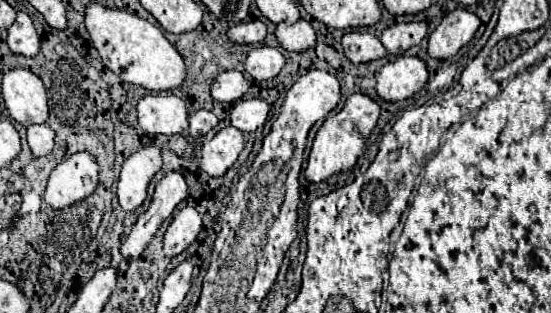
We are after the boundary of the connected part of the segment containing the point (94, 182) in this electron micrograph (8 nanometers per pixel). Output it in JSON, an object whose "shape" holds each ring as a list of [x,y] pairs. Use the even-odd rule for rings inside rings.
{"shape":[[[79,151],[61,161],[49,175],[45,201],[53,209],[69,207],[89,197],[99,185],[99,165],[89,151]]]}

